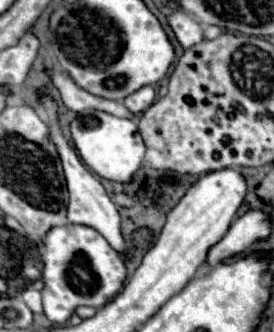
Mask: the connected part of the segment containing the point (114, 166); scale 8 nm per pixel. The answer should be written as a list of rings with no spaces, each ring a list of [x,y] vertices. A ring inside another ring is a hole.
[[[83,110],[71,122],[71,136],[81,160],[101,178],[115,182],[131,182],[133,174],[141,168],[145,144],[137,132],[135,120],[117,118],[99,110]]]

